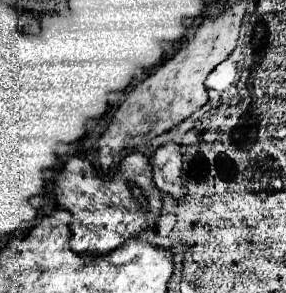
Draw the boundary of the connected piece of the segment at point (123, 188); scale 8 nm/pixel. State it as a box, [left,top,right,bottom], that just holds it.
[55,151,161,253]

